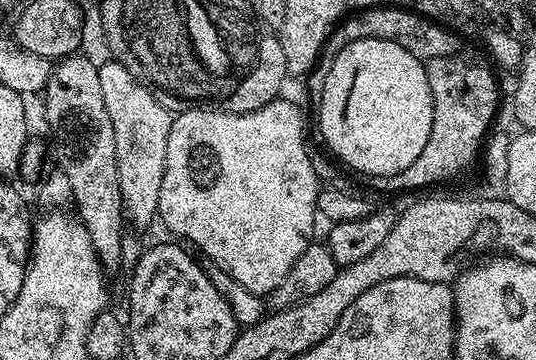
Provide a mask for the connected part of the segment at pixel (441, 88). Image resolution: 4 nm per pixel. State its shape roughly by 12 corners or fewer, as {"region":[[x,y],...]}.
{"region":[[428,59],[432,133],[408,169],[374,186],[446,183],[491,130],[498,83],[478,63]]}

